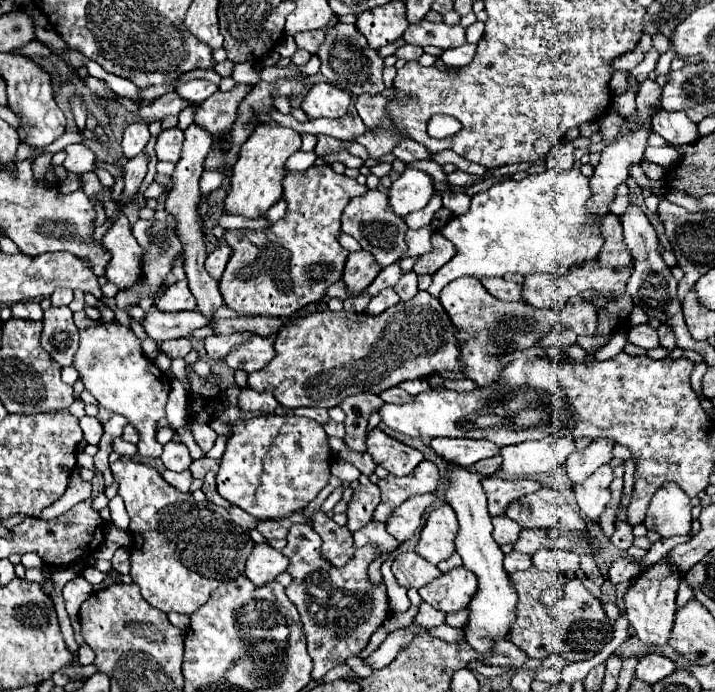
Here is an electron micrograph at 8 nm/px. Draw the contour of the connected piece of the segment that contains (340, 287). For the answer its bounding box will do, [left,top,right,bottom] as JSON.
[326,279,352,299]

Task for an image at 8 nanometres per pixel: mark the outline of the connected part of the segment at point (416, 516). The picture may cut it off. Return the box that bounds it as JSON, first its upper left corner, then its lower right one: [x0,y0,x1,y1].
[386,491,438,543]

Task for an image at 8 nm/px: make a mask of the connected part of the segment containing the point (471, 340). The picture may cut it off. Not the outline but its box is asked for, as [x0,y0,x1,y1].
[440,277,596,387]

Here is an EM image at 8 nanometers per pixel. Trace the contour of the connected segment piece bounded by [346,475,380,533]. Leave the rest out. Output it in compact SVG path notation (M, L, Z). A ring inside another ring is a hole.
M360 475L358 481L360 481L360 489L354 491L352 501L348 503L348 523L346 523L346 527L352 533L362 529L372 519L372 513L374 513L376 505L380 503L380 491L368 479L368 475Z

